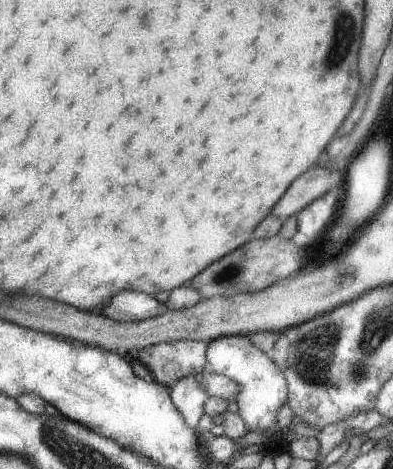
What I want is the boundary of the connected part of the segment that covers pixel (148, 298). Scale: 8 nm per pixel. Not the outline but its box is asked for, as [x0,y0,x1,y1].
[100,291,168,322]

